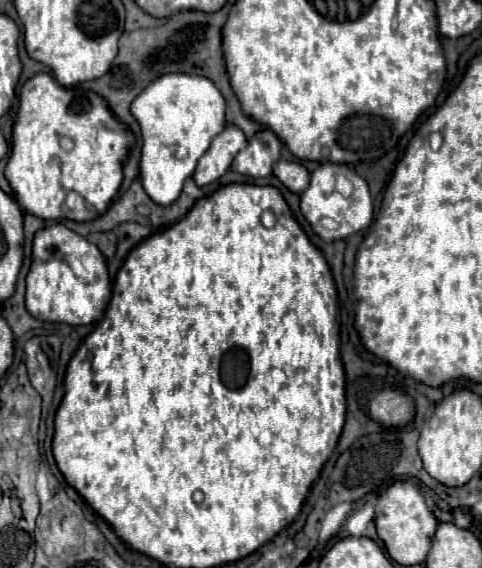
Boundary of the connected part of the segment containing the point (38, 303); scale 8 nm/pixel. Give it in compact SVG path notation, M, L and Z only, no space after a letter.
M62 223L44 227L36 233L32 265L26 277L26 309L32 317L52 323L88 325L104 315L110 295L112 289L106 261L96 245Z

